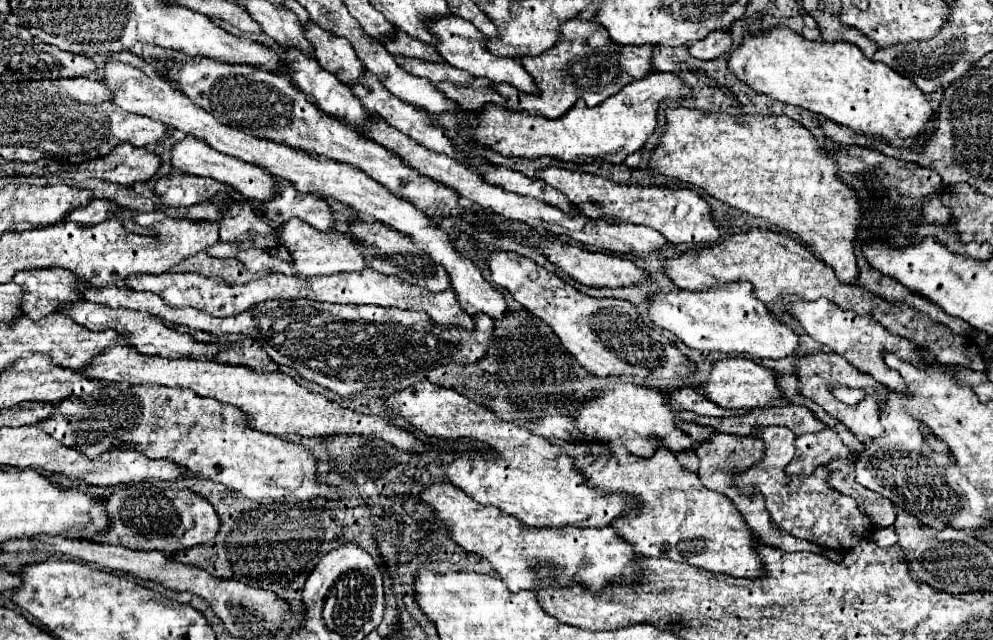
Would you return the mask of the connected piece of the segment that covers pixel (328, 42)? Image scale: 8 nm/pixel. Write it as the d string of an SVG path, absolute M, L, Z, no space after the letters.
M314 22L304 24L304 30L306 38L310 38L310 44L314 46L314 56L324 70L332 72L344 84L354 84L360 78L364 64L358 60L346 38L324 32Z

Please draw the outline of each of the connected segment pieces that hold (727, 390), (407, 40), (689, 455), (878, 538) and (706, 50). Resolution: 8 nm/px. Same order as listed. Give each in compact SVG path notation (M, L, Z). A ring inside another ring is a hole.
M724 358L714 362L710 376L704 382L696 384L696 388L702 390L704 396L720 408L744 408L744 410L770 408L784 400L774 374L768 368L754 364L748 358Z
M398 32L398 38L394 38L394 42L386 42L386 48L392 52L392 54L402 54L402 56L408 56L408 58L420 58L420 60L442 60L436 50L430 46L430 44L424 44L424 42L416 42L414 38L410 38L406 32Z
M682 450L682 454L676 454L676 458L678 458L678 462L680 462L686 470L698 474L698 458L696 458L696 454L694 454L692 450Z
M890 526L890 528L884 528L884 530L876 530L876 534L874 534L874 542L876 542L878 546L882 546L882 548L894 546L894 544L898 542L898 538L896 538L896 532L894 532L894 526Z
M710 32L704 40L690 44L688 50L690 50L690 56L698 60L714 60L720 54L728 52L730 44L732 44L732 38L728 32Z

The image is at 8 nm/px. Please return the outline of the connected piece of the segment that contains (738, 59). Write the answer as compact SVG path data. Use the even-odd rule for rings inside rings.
M772 26L766 32L744 36L742 44L732 50L728 68L736 76L736 80L748 84L758 94L766 94L784 104L800 106L862 134L878 134L882 138L916 138L924 132L926 122L930 122L932 116L932 108L926 96L914 86L914 82L902 78L886 64L872 62L860 52L858 46L850 42L810 42L790 28Z

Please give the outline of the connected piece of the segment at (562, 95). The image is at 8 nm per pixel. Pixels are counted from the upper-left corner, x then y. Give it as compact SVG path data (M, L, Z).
M572 18L562 24L562 42L556 42L554 50L522 58L522 66L534 78L538 94L520 94L510 84L496 86L498 94L506 98L508 110L530 112L532 116L544 118L560 118L574 106L576 100L584 100L586 106L598 106L606 98L618 94L626 84L648 76L652 72L652 52L654 46L618 46L594 20Z

